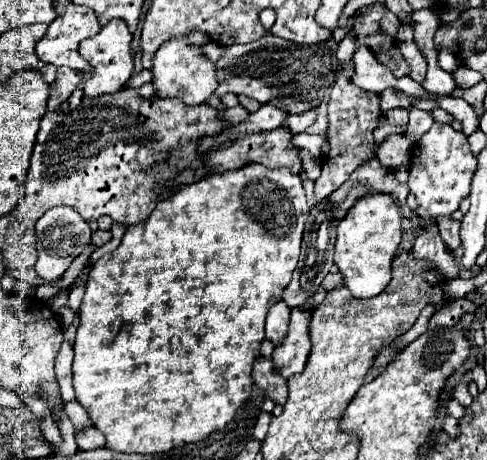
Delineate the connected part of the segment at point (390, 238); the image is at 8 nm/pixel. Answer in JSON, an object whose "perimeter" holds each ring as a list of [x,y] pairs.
{"perimeter":[[[376,194],[364,196],[352,206],[352,212],[338,224],[334,262],[344,276],[344,284],[356,298],[372,298],[390,282],[390,264],[402,242],[400,210],[392,196]]]}

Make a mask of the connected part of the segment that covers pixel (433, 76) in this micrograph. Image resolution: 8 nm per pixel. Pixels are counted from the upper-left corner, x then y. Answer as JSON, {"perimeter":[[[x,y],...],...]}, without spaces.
{"perimeter":[[[428,62],[428,72],[422,86],[434,94],[453,94],[457,90],[464,90],[455,83],[453,73],[438,68],[436,62]]]}

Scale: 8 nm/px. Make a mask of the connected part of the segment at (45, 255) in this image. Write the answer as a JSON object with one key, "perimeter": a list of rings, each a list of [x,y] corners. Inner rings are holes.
{"perimeter":[[[58,206],[48,210],[38,222],[36,222],[36,250],[38,250],[38,262],[36,262],[36,272],[42,280],[50,282],[66,272],[70,262],[84,250],[86,244],[90,244],[92,230],[88,224],[82,220],[82,216],[68,206]]]}

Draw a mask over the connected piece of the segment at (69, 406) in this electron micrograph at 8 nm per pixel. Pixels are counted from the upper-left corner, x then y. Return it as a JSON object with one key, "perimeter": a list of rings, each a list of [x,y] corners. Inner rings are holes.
{"perimeter":[[[76,400],[66,402],[64,412],[68,414],[68,418],[72,420],[72,424],[74,424],[74,428],[76,428],[76,430],[82,430],[82,428],[86,428],[86,426],[92,426],[92,422],[90,422],[90,418],[88,418],[86,410],[84,410]]]}

